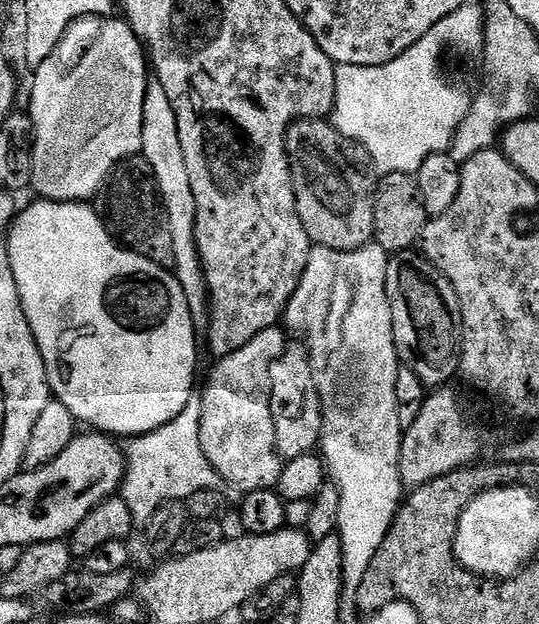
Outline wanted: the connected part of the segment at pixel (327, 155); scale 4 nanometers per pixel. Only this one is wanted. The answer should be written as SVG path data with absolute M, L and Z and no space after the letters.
M323 118L297 120L287 132L287 157L291 159L291 177L295 183L297 214L309 234L312 245L352 252L375 240L375 197L377 169L369 150L355 140L345 138L335 129L334 123Z

